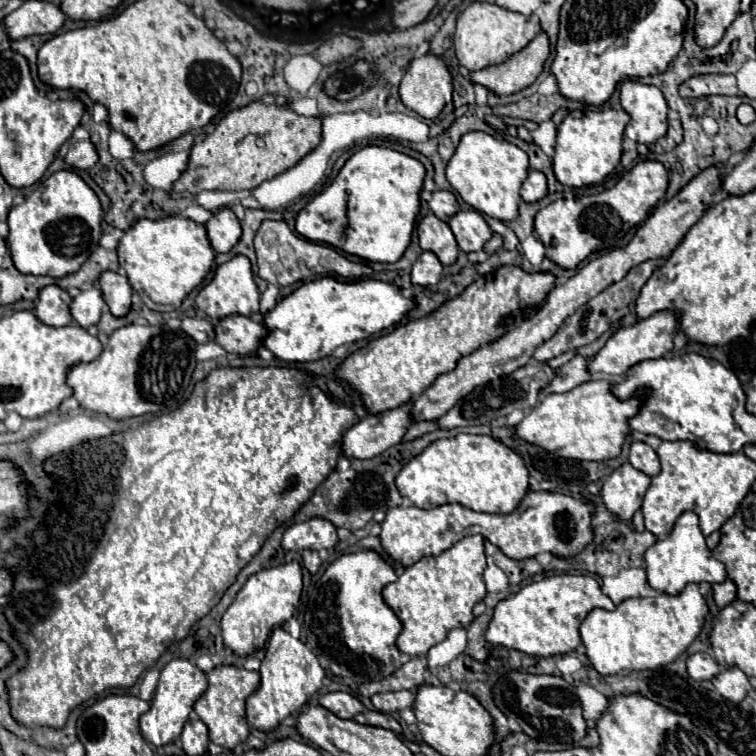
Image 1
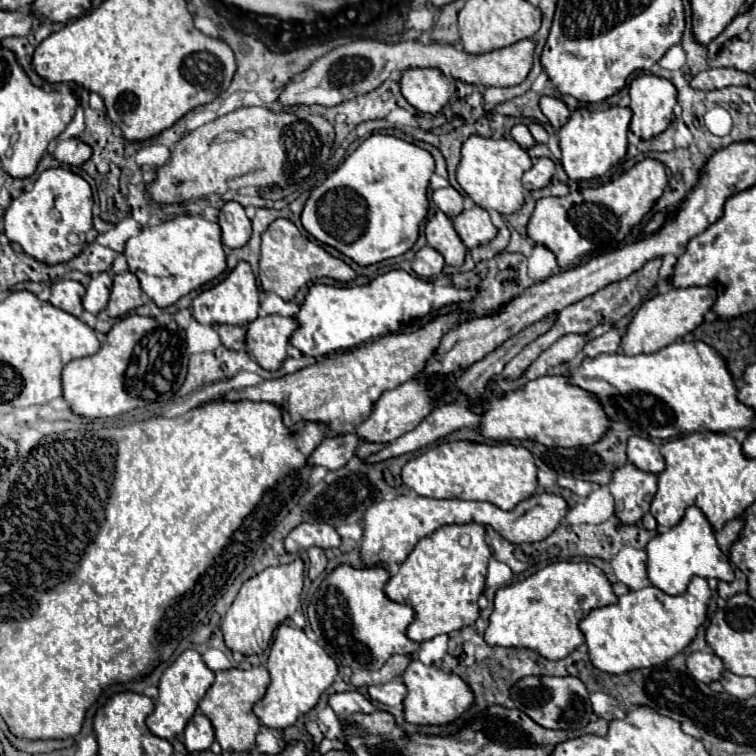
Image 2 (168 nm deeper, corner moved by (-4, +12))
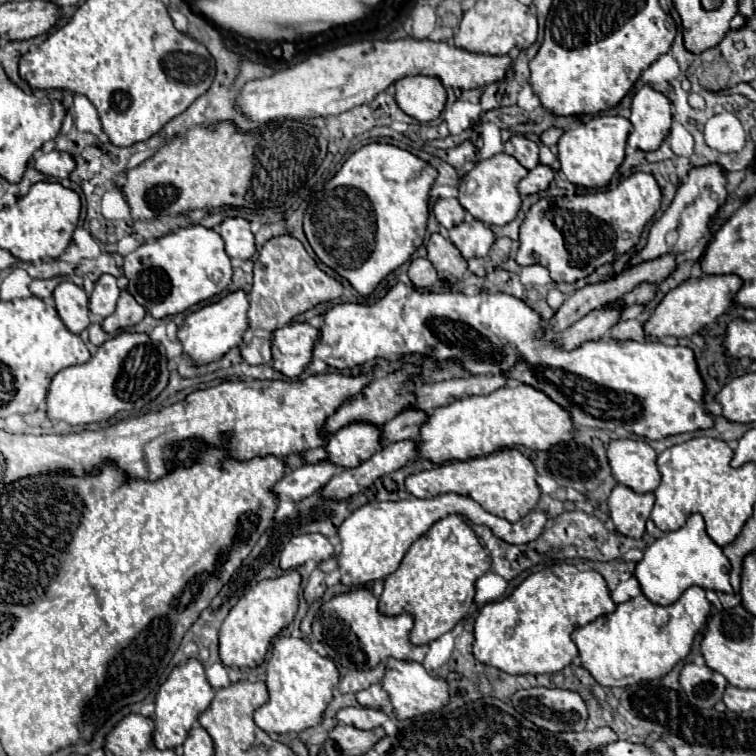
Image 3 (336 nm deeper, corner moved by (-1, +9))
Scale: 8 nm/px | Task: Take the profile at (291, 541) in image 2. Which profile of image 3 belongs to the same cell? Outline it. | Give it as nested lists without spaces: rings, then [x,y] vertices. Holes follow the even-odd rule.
[[[306,533],[306,535],[298,535],[288,541],[288,545],[282,549],[280,567],[282,567],[282,571],[298,569],[306,561],[320,563],[320,561],[330,559],[332,555],[334,555],[334,547],[330,545],[330,541],[324,535]]]

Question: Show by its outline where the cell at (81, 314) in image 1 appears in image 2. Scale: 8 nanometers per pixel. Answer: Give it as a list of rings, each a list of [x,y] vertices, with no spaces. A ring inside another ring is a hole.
[[[109,274],[93,276],[87,286],[87,292],[83,296],[83,308],[89,310],[91,314],[99,314],[107,306],[109,290],[111,290],[111,276]]]

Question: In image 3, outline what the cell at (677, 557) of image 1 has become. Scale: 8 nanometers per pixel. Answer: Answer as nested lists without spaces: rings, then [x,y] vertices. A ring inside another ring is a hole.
[[[690,515],[686,525],[678,531],[666,533],[664,537],[656,539],[650,547],[644,549],[642,561],[636,563],[634,577],[640,583],[642,595],[646,595],[656,605],[670,605],[680,599],[680,595],[692,587],[698,585],[702,589],[732,593],[730,585],[730,561],[722,553],[722,547],[718,547],[706,533],[706,525],[702,515]]]

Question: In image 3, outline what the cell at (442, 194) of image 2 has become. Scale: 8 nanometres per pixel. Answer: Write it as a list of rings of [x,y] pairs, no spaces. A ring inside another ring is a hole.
[[[440,199],[434,205],[434,215],[436,215],[436,219],[438,219],[438,223],[442,227],[450,229],[450,227],[456,227],[458,223],[464,221],[466,211],[462,209],[462,205],[460,205],[458,199]]]

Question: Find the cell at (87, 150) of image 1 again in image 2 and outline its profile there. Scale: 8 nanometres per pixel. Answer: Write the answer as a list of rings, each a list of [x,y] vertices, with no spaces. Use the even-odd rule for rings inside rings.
[[[71,138],[71,140],[61,140],[53,154],[61,162],[67,162],[71,166],[81,166],[85,160],[91,158],[93,148],[89,148],[89,144],[85,144],[79,138]]]

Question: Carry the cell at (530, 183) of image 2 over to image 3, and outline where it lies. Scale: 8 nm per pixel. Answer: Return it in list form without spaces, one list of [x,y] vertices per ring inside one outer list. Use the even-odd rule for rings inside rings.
[[[538,165],[538,167],[534,167],[534,169],[520,181],[518,191],[520,191],[522,197],[524,197],[524,195],[538,193],[538,191],[544,191],[544,189],[548,189],[548,185],[552,183],[552,179],[554,179],[552,169],[546,167],[546,165]]]

